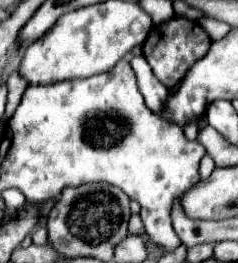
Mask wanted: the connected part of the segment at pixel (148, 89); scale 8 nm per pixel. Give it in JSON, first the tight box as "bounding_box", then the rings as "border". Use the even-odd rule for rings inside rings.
{"bounding_box":[131,56,171,114],"border":[[[143,56],[131,58],[131,68],[137,74],[137,86],[145,98],[147,108],[155,114],[163,114],[163,106],[165,106],[167,98],[171,96],[171,92],[159,80],[155,80],[155,76]]]}

